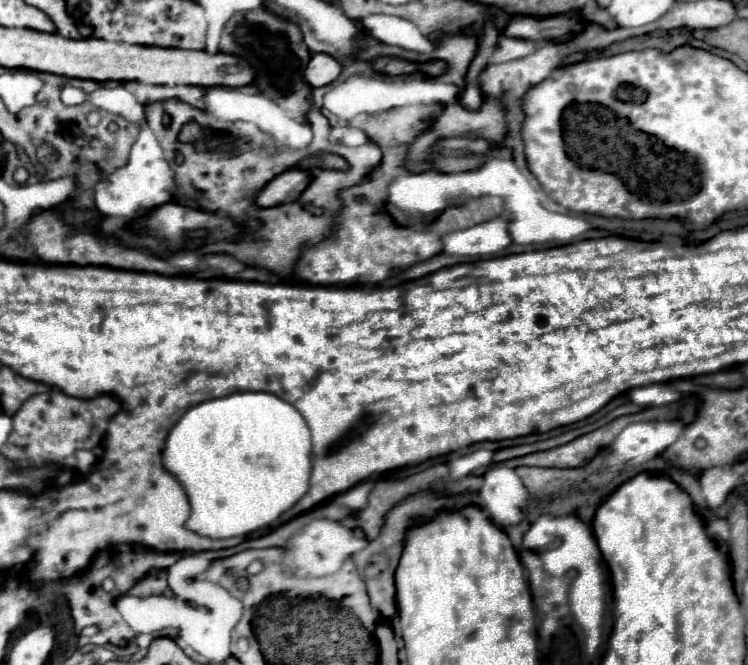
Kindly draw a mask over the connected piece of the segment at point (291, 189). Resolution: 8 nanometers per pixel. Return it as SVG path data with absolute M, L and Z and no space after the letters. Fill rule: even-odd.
M287 170L273 178L255 198L257 206L277 206L283 202L293 202L307 188L309 172L305 170Z

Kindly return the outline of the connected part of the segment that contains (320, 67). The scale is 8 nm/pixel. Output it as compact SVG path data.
M311 54L309 64L303 70L303 80L313 88L333 82L341 72L341 66L329 54Z

